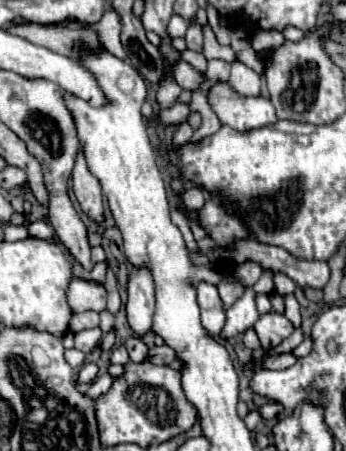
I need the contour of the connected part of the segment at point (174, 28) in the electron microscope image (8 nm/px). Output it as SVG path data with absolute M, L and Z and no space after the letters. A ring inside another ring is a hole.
M172 16L170 22L168 22L166 32L168 32L170 38L184 38L186 36L186 28L188 28L186 20L182 20L180 16Z

